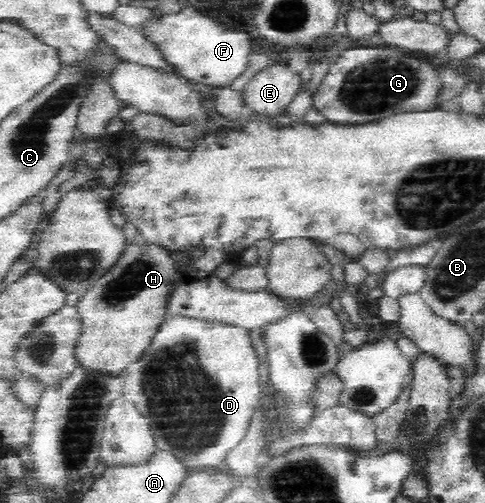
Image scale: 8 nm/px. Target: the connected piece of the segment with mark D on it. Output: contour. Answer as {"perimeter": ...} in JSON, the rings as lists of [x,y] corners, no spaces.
{"perimeter":[[[183,315],[170,316],[158,328],[157,334],[152,338],[151,344],[139,360],[133,361],[126,370],[124,396],[139,409],[143,416],[147,416],[151,431],[156,440],[156,448],[175,453],[190,466],[190,469],[217,468],[226,458],[226,454],[237,446],[246,434],[247,425],[255,406],[259,404],[261,396],[261,380],[259,380],[259,359],[255,348],[251,345],[250,330],[237,325],[225,324],[221,321],[201,319],[201,317],[188,317]]]}

